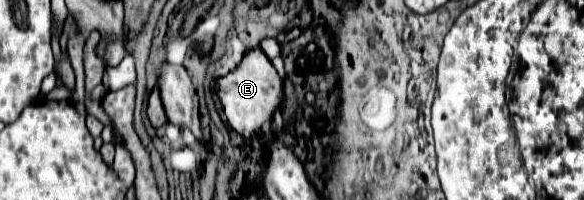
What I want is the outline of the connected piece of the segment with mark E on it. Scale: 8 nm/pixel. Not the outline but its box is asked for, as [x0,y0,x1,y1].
[216,50,284,138]

